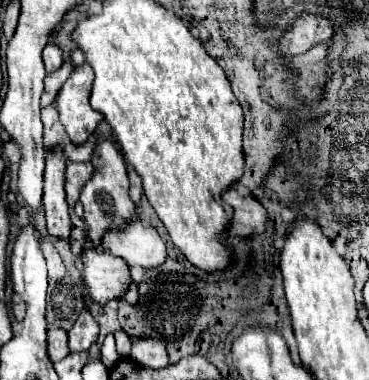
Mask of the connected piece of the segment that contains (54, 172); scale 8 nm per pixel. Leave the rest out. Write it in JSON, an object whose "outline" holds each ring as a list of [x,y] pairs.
{"outline":[[[50,149],[44,169],[44,213],[46,231],[56,239],[70,241],[70,209],[64,193],[66,157],[58,149]]]}

